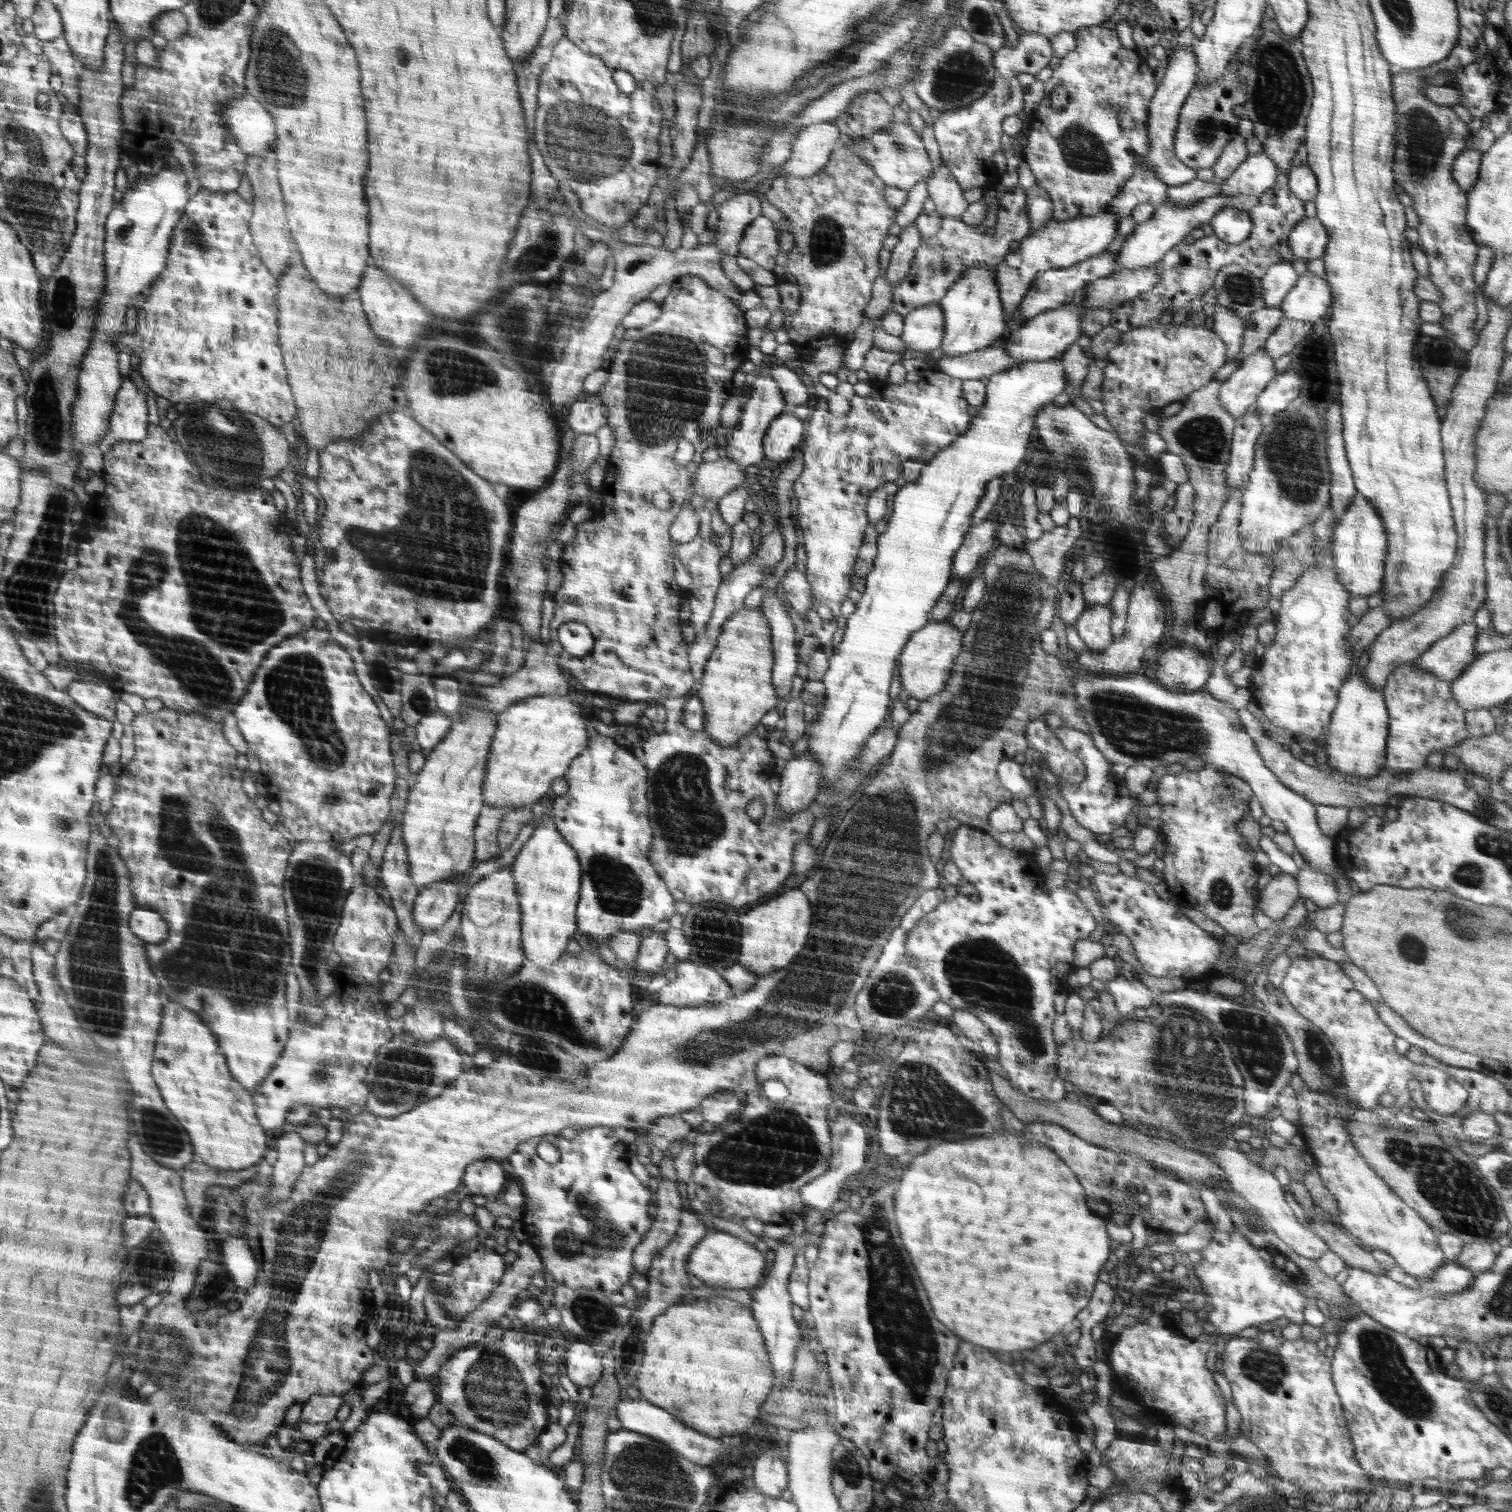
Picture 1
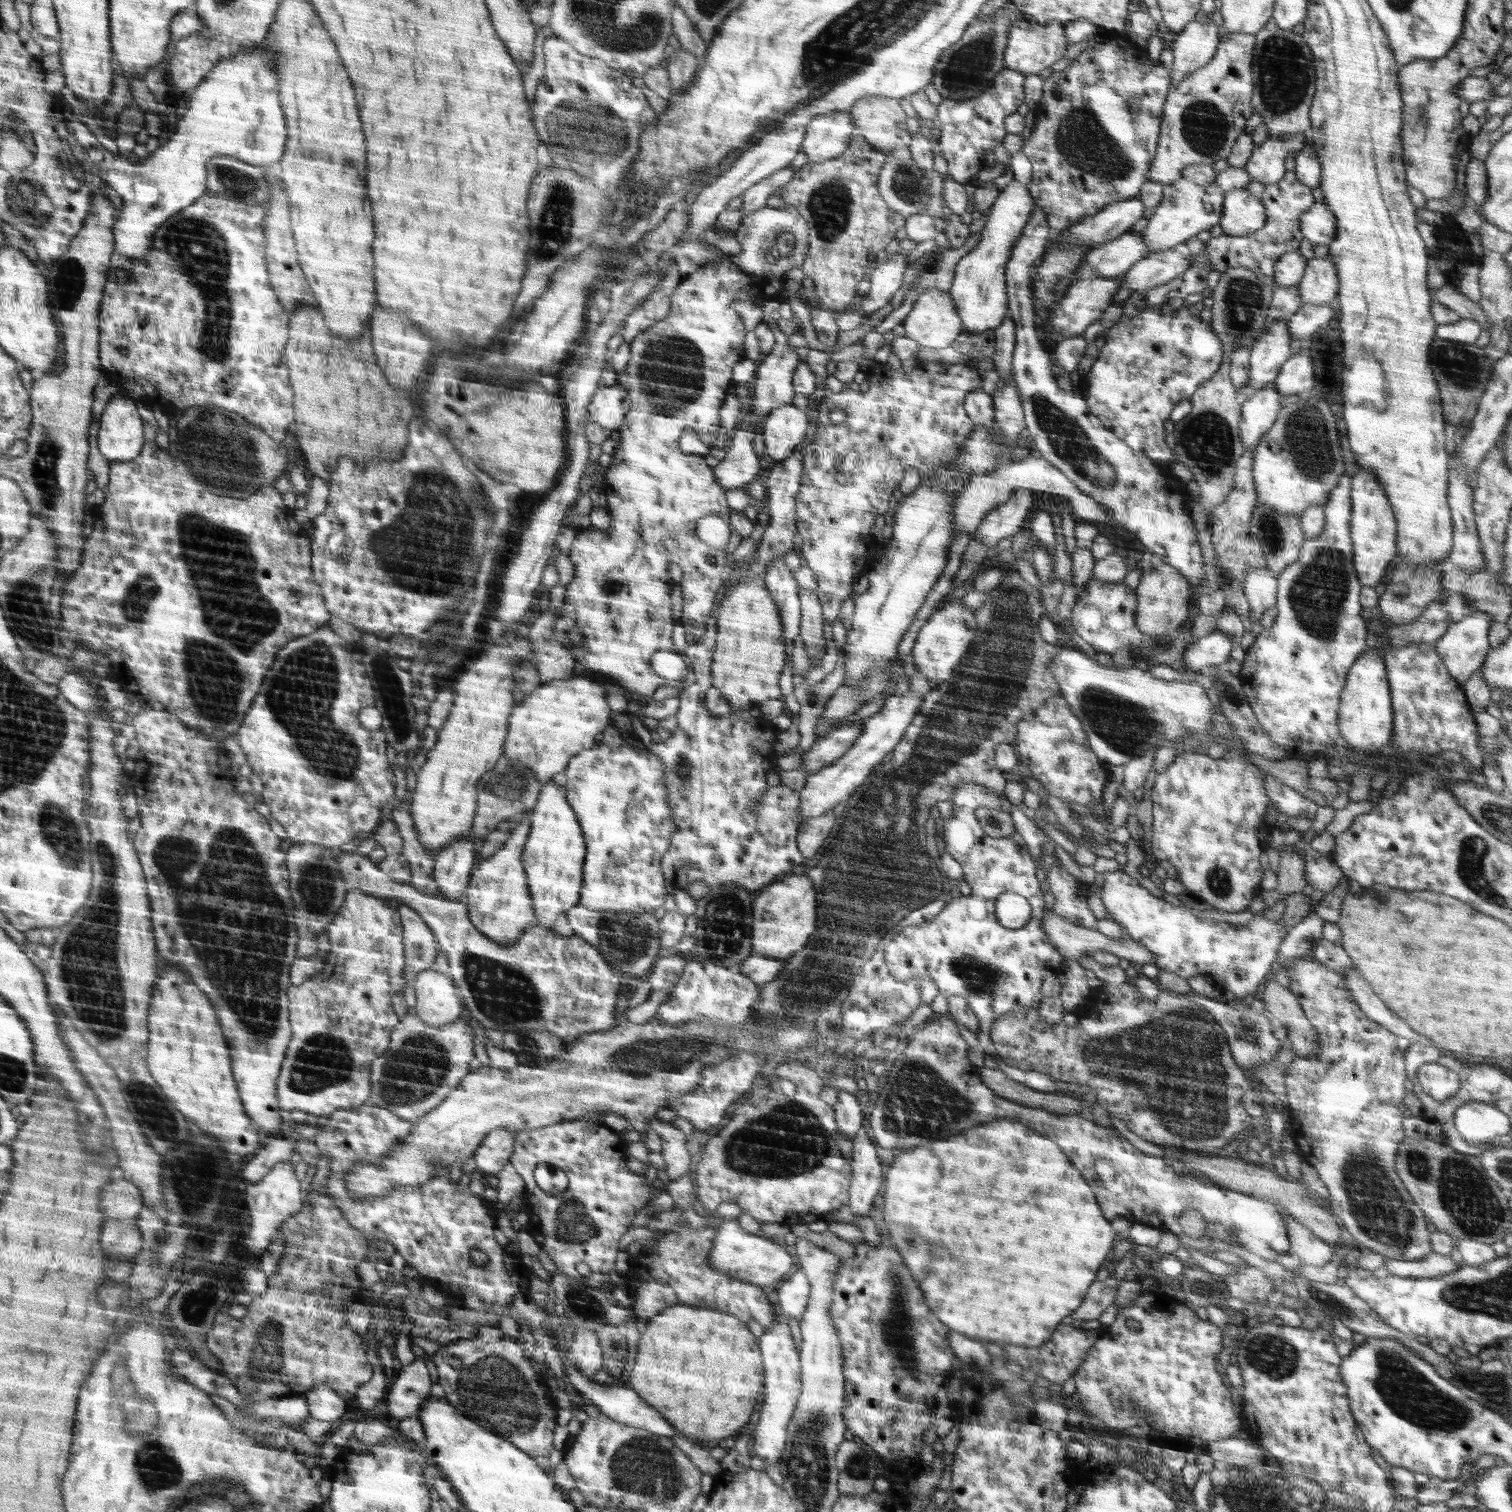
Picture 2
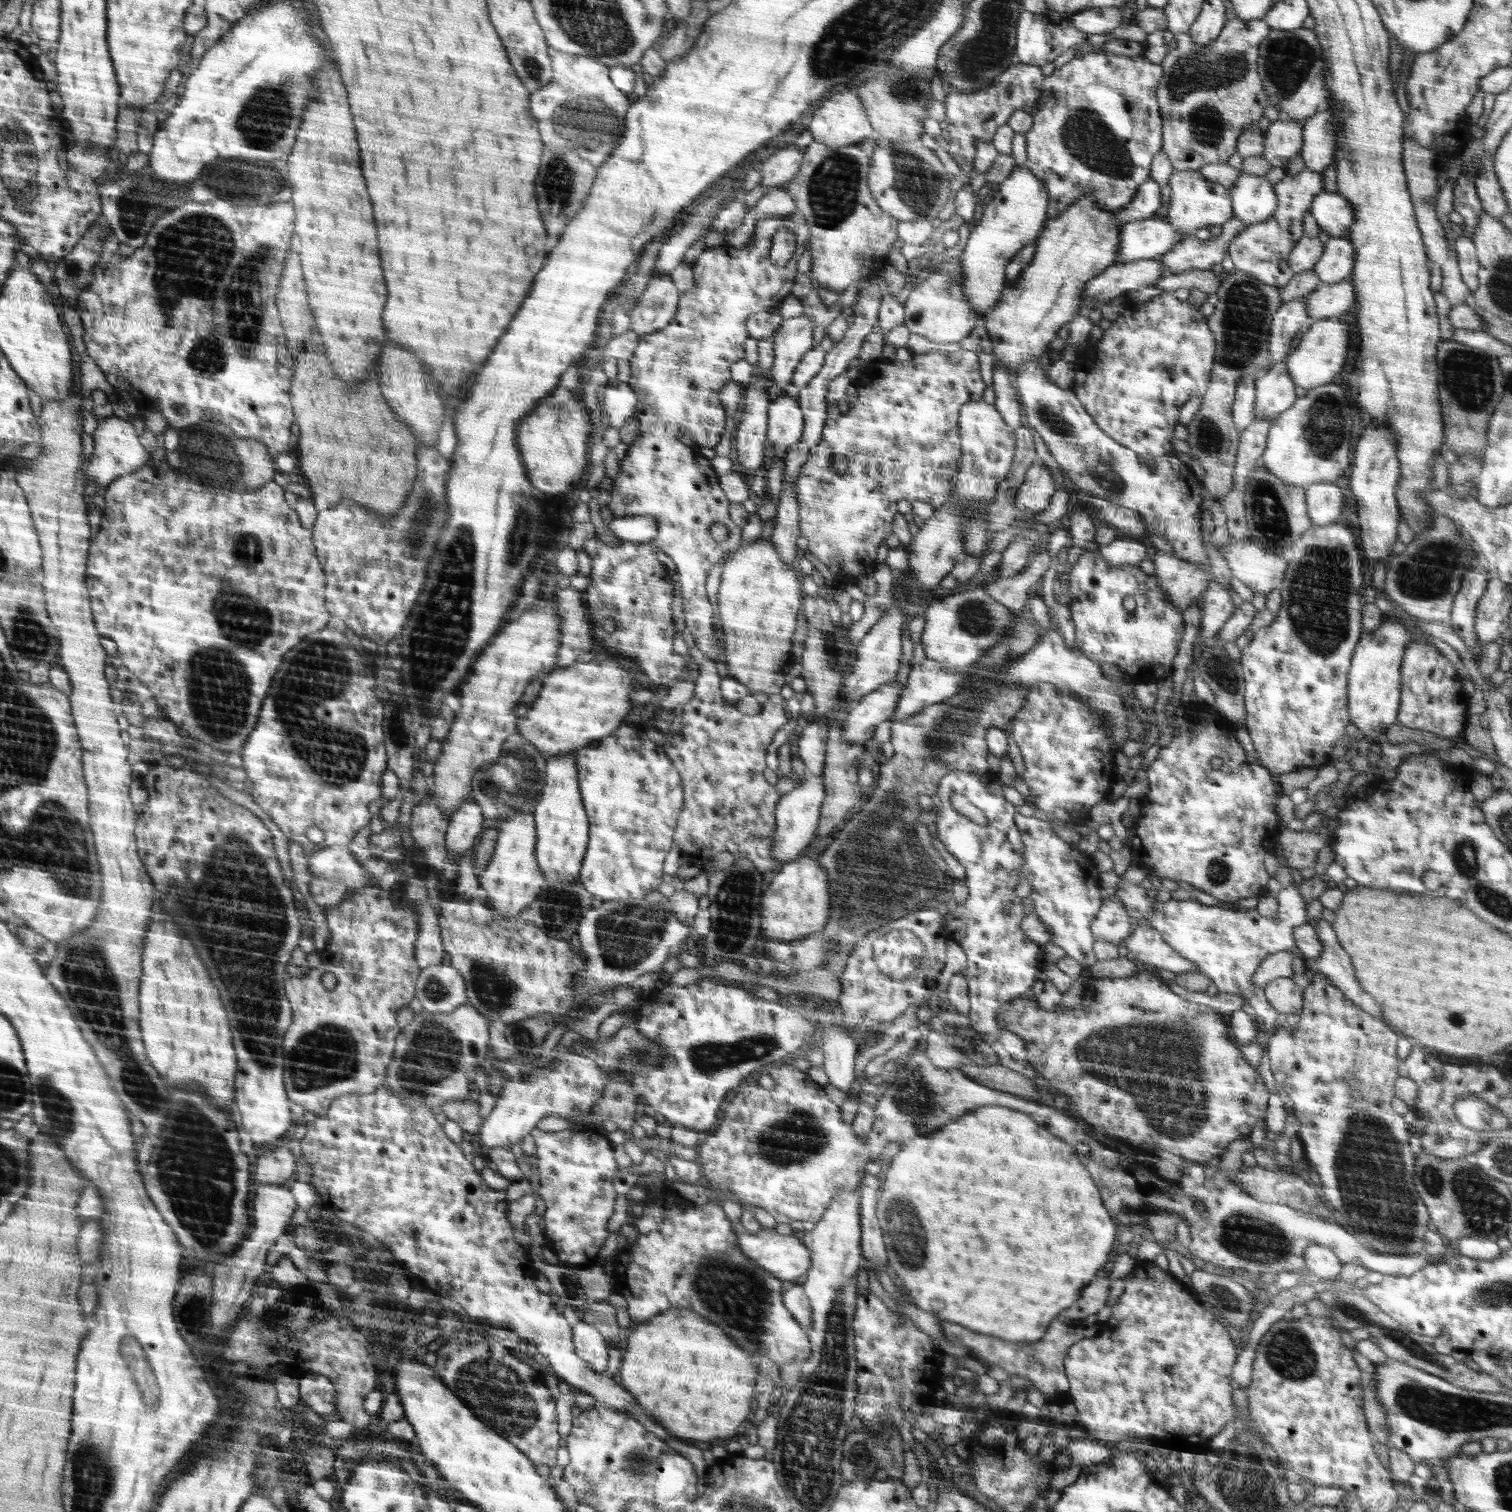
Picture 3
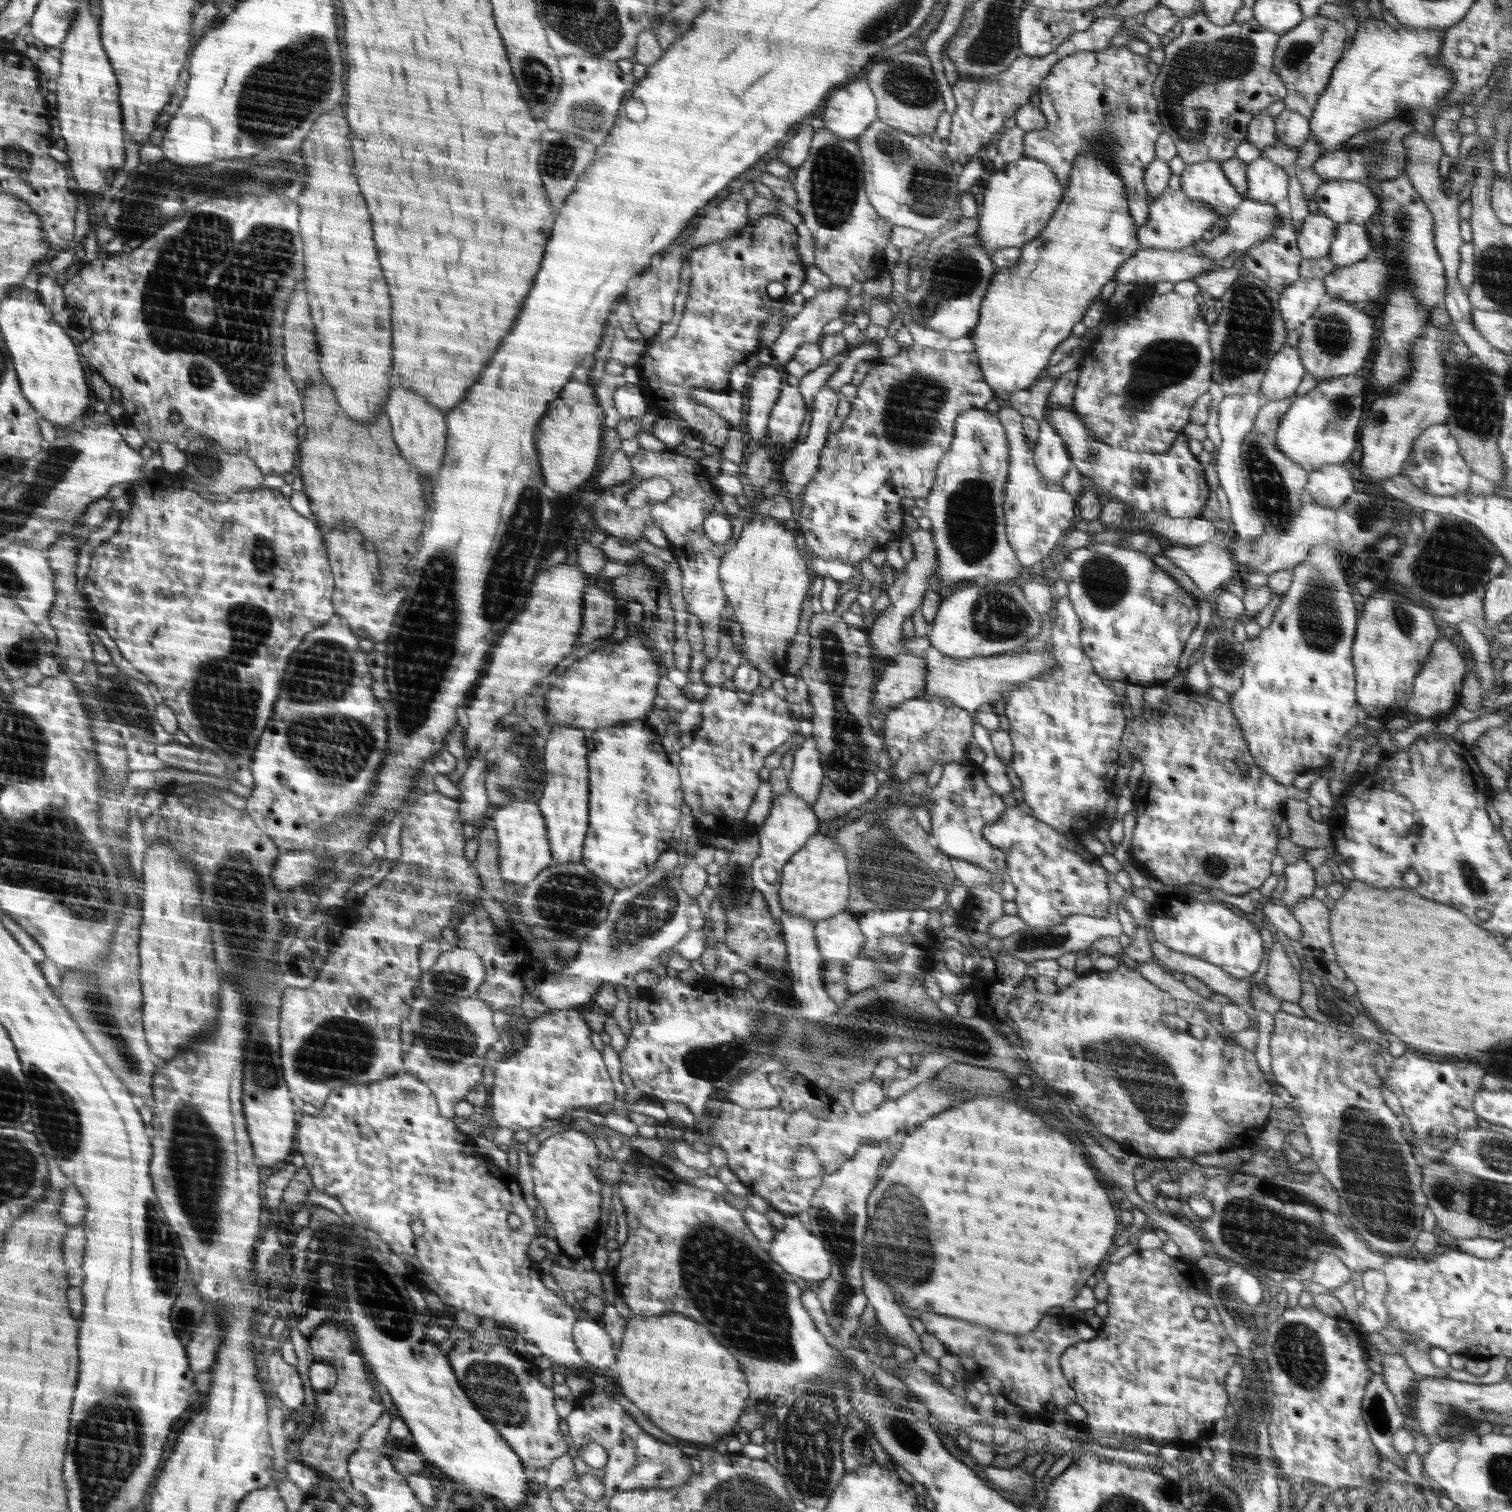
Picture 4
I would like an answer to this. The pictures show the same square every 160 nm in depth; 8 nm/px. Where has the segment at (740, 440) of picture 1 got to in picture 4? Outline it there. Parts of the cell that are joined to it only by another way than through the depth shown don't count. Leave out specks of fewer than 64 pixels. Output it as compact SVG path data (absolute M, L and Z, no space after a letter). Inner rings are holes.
M832 284L828 290L821 290L812 299L808 299L804 303L803 310L797 316L791 317L790 320L785 322L778 339L769 348L767 358L783 370L784 366L792 361L794 355L797 354L798 349L804 343L819 342L824 337L822 334L824 326L833 319L841 318L840 316L845 312L844 305L849 300L847 292L848 287Z

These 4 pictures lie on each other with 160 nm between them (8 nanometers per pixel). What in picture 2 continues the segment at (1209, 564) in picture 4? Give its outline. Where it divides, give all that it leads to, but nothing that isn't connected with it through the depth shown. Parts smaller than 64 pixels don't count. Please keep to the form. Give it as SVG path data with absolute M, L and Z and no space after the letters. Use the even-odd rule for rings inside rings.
M1144 552L1140 560L1142 570L1140 583L1135 589L1138 605L1135 610L1136 626L1148 636L1157 638L1161 634L1172 632L1180 625L1186 625L1190 614L1192 590L1189 580L1173 566L1166 564L1161 556Z

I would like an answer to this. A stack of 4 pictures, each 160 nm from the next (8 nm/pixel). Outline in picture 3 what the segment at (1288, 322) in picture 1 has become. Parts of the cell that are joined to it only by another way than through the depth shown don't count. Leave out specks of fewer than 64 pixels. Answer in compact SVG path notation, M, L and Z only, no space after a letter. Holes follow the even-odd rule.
M1351 277L1336 284L1321 284L1307 295L1309 323L1322 321L1330 316L1338 317L1355 303Z

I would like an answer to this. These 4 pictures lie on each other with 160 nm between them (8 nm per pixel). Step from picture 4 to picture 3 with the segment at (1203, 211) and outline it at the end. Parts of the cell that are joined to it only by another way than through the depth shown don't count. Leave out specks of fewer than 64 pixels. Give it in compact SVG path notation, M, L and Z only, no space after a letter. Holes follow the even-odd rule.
M1149 216L1144 220L1126 223L1119 232L1116 263L1132 262L1143 258L1158 258L1184 238L1171 227L1167 216Z

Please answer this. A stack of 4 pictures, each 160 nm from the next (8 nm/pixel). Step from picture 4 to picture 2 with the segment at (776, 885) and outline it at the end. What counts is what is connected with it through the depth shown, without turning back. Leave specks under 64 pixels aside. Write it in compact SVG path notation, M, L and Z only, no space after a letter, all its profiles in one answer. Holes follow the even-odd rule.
M914 691L888 697L880 711L865 720L860 736L857 736L850 748L838 760L808 775L807 783L800 791L798 818L800 820L817 818L833 810L840 803L847 802L856 788L864 784L864 780L870 776L870 773L883 763L882 758L890 754L905 736L905 730L923 703L922 699L922 695Z

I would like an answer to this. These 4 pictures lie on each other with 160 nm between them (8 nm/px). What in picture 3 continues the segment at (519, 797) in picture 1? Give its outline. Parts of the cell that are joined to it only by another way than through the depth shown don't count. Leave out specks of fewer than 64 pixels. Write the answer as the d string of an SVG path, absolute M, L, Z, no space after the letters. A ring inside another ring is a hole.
M616 658L576 662L570 668L548 674L544 680L540 694L529 706L526 716L517 720L517 733L547 759L580 750L590 740L610 736L620 728L622 718L630 712L630 692L636 690L630 670Z

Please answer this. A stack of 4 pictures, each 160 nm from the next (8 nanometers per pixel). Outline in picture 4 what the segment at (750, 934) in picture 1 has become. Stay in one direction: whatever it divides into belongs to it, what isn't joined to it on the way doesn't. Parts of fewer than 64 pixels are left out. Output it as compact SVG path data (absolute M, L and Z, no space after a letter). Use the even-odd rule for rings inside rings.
M816 832L816 835L812 835L799 852L790 858L780 877L778 896L783 911L816 922L832 918L845 910L850 894L849 860L837 841L836 838Z

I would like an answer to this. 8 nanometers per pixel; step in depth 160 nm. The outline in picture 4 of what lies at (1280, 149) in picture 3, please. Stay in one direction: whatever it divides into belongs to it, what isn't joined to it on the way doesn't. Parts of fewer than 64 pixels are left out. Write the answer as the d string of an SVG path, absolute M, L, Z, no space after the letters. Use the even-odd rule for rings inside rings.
M1284 109L1275 122L1275 139L1282 144L1299 148L1311 134L1309 120L1294 110Z

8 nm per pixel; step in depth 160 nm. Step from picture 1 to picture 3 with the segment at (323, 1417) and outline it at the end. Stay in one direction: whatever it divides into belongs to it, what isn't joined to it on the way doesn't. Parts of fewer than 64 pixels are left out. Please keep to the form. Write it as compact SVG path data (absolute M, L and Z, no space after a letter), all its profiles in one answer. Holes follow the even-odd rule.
M309 1371L300 1378L300 1398L319 1416L334 1414L336 1397L336 1388L329 1378Z

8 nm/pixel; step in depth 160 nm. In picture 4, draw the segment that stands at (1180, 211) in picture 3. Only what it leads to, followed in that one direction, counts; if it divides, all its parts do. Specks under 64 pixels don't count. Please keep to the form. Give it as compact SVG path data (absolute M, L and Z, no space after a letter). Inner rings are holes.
M1220 160L1186 165L1180 184L1191 200L1211 206L1222 219L1232 214L1244 199L1224 176Z

